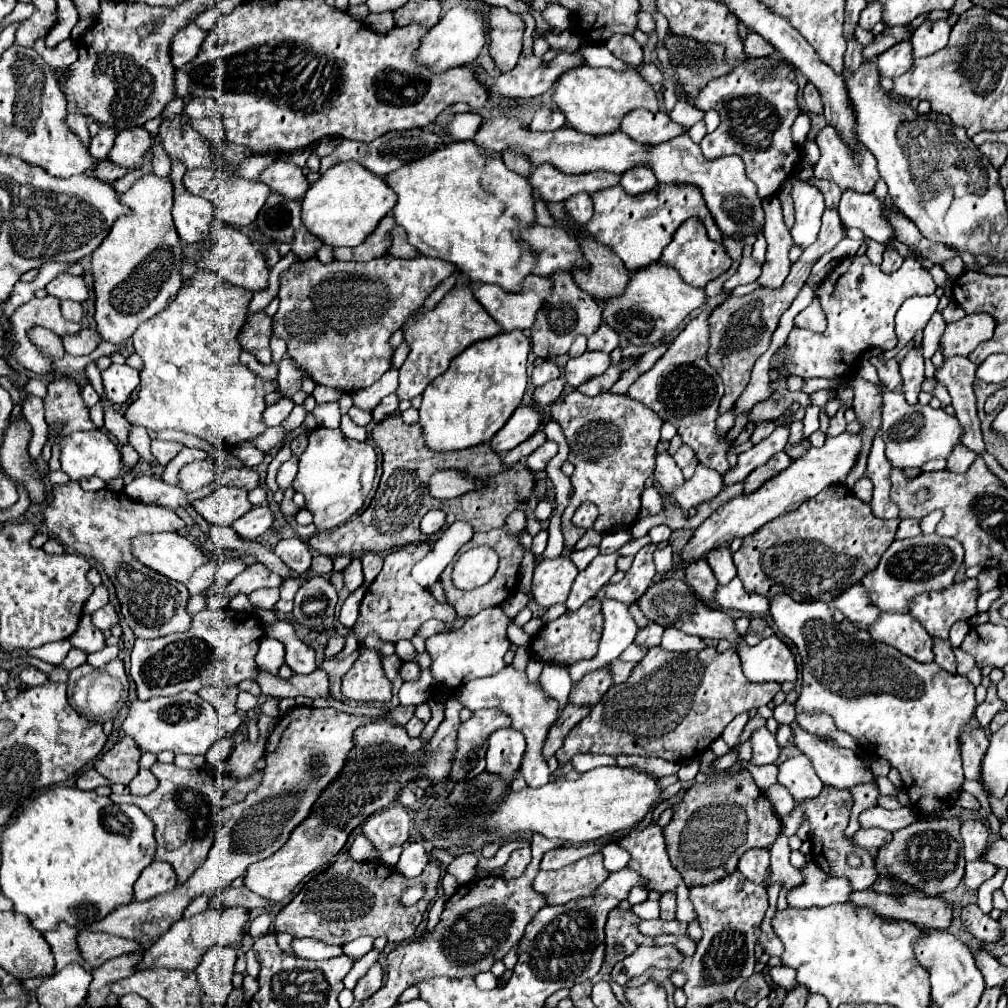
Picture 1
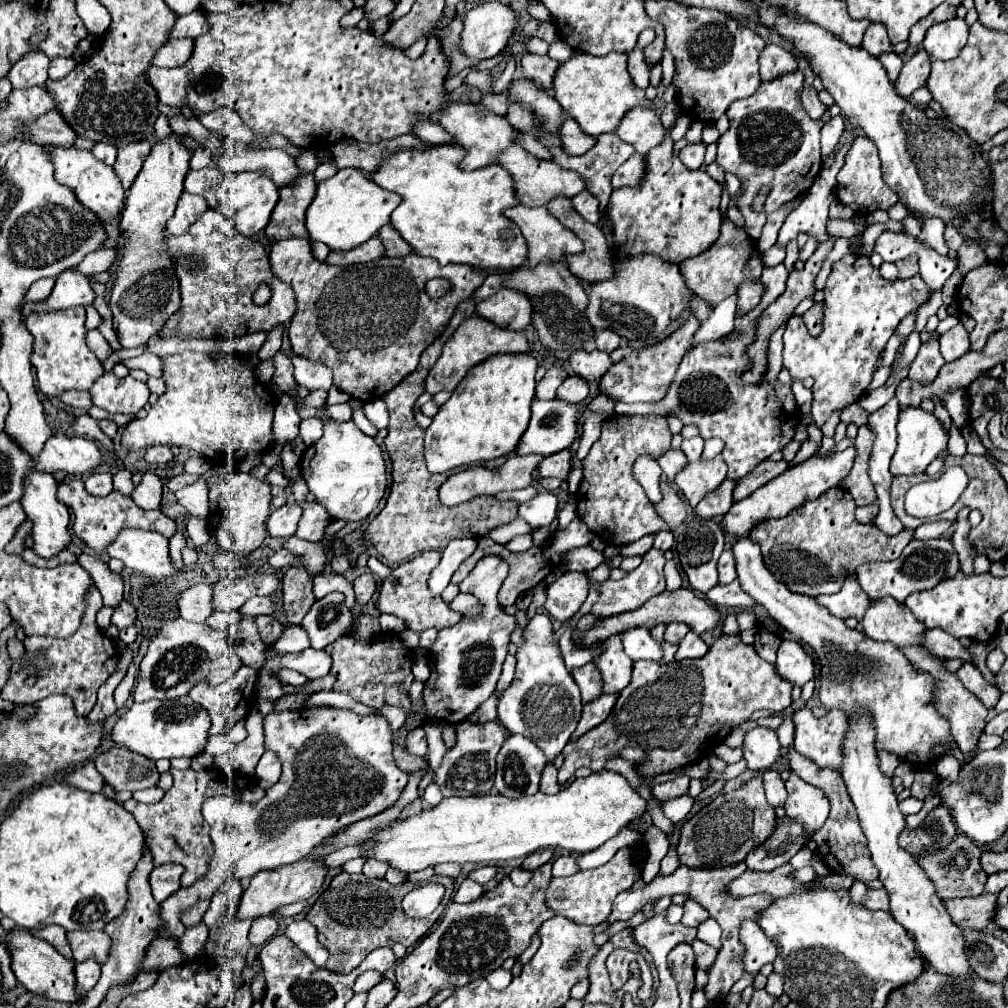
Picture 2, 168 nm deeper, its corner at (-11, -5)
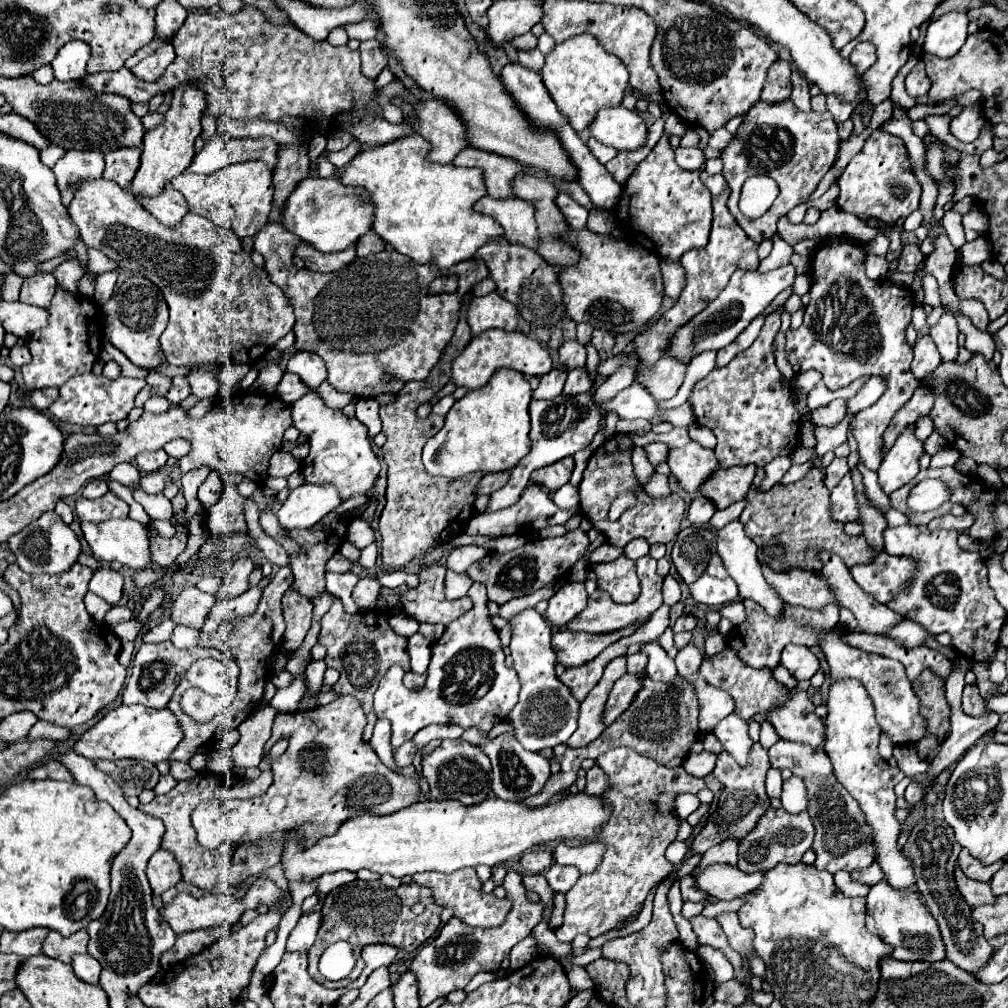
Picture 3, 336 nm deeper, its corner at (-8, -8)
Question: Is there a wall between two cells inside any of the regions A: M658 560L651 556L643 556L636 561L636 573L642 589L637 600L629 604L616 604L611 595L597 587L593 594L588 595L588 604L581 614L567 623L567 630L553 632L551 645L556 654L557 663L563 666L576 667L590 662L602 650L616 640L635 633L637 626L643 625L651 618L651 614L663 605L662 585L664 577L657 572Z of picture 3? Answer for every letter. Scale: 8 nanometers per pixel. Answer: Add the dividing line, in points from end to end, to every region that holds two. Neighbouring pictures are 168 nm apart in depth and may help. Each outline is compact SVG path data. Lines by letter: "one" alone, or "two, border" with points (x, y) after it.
A: two, border (636, 626), (632, 624), (604, 634), (567, 630)

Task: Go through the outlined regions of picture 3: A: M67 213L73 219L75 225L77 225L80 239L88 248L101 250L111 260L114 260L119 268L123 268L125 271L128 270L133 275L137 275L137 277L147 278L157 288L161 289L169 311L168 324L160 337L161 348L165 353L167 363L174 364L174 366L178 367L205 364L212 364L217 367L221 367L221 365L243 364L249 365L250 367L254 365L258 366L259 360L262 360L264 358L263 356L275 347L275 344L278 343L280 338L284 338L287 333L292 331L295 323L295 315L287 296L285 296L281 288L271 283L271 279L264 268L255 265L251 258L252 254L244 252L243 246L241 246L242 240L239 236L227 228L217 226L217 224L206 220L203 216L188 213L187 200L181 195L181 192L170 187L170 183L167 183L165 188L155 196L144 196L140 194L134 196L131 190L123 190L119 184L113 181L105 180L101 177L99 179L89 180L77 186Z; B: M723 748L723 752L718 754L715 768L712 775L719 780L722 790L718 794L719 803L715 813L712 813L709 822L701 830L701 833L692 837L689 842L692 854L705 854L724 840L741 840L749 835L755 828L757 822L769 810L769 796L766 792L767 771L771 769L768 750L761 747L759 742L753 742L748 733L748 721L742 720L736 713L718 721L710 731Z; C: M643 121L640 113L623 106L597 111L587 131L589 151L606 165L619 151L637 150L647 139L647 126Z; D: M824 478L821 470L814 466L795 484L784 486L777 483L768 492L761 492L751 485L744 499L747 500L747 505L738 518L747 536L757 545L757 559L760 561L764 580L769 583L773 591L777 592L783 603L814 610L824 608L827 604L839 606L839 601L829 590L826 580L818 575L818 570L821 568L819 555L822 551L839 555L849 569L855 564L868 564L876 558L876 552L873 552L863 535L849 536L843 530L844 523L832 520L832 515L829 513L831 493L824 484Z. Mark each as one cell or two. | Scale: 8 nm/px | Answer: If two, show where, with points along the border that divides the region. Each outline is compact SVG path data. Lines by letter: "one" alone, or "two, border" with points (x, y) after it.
A: two, border (135, 196), (150, 213), (168, 227), (176, 224), (187, 212)
B: two, border (754, 742), (748, 754), (747, 762), (743, 766), (725, 750), (723, 751)
C: two, border (587, 136), (592, 136), (602, 143), (620, 150)
D: two, border (760, 563), (764, 562), (774, 570), (788, 570), (791, 567), (798, 567), (817, 573)

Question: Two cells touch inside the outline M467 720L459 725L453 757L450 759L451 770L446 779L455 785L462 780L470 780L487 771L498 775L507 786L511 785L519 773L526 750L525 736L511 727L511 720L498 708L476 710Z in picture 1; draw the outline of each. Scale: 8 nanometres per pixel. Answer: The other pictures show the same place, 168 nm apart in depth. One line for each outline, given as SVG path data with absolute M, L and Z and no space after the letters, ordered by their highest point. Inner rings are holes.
M498 708L476 710L472 715L467 722L459 725L453 757L450 759L451 770L446 779L452 785L462 780L470 780L486 771L486 753L489 751L491 735L497 730L511 727L509 716Z
M509 727L493 732L486 753L486 771L498 775L507 786L519 773L526 750L525 736L516 728Z

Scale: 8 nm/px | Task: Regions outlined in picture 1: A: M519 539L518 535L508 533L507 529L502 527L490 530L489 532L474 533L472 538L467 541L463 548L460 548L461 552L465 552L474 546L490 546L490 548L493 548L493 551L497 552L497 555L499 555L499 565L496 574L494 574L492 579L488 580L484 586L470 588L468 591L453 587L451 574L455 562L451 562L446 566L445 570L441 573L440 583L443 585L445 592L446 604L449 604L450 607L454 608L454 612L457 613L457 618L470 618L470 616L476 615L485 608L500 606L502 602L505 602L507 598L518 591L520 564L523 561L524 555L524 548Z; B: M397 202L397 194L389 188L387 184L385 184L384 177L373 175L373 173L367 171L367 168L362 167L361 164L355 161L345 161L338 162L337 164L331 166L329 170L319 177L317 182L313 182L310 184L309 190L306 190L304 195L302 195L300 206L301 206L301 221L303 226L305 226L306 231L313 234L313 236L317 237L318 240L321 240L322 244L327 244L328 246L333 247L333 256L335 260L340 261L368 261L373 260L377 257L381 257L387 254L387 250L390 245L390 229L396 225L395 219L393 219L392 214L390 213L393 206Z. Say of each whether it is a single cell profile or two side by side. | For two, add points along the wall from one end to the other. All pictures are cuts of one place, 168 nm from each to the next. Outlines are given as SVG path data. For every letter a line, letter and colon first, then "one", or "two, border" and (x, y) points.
A: one
B: two, border (390, 213), (387, 213), (364, 240), (357, 245), (333, 247)

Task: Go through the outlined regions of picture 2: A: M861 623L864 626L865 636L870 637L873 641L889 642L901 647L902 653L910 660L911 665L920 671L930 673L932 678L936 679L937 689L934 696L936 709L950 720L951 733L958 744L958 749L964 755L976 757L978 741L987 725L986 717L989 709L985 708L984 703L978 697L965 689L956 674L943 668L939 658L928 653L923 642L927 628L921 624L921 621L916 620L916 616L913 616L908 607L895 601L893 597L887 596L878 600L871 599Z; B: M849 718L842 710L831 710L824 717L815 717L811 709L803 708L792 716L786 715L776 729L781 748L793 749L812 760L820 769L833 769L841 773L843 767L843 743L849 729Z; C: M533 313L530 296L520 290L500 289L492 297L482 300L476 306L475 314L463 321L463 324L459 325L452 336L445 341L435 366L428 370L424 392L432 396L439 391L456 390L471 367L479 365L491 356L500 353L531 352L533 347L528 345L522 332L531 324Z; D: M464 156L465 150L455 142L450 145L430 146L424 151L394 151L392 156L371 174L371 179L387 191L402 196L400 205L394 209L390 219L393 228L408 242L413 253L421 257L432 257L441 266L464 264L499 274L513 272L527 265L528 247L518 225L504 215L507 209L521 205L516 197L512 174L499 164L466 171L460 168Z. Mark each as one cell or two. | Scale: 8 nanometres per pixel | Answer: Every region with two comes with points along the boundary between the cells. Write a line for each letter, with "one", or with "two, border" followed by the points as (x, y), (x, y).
A: two, border (901, 648), (903, 646), (915, 645), (927, 652)
B: two, border (792, 716), (791, 720), (794, 726), (792, 748)
C: two, border (475, 314), (477, 313), (483, 318), (491, 320), (500, 327), (521, 332)
D: one

